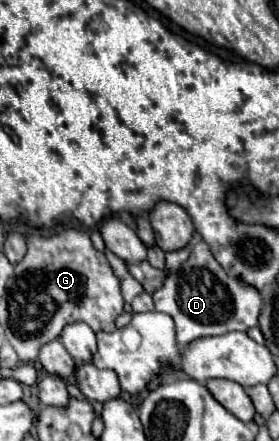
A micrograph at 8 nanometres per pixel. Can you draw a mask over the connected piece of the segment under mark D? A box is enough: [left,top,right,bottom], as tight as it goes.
[153,241,261,349]

